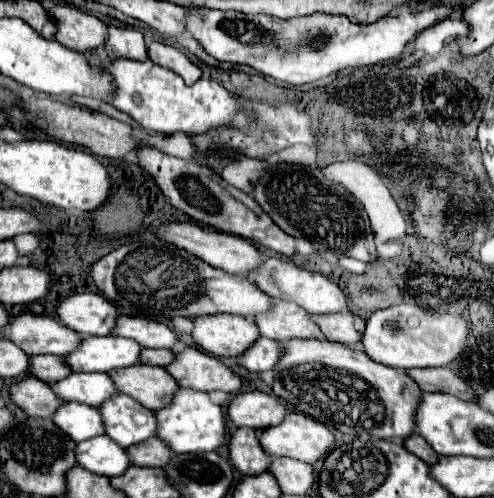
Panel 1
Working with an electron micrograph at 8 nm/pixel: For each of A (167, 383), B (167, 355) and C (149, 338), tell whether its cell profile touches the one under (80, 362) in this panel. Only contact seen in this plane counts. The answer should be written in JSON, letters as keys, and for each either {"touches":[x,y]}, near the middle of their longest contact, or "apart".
{"A":{"touches":[123,368]},"B":{"touches":[140,355]},"C":{"touches":[131,339]}}

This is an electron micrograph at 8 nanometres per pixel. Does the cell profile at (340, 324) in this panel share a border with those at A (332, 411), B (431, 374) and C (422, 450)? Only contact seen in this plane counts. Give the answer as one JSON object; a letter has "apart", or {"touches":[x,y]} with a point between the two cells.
{"A":{"touches":[340,343]},"B":"apart","C":"apart"}

